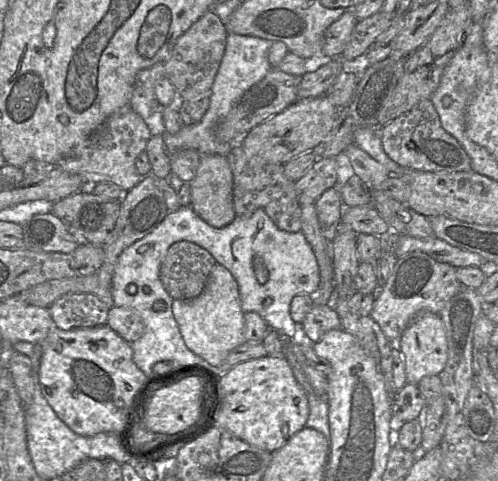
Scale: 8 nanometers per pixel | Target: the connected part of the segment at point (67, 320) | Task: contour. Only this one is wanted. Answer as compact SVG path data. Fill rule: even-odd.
M68 293L48 308L54 326L60 330L105 326L108 307L97 296L88 293Z

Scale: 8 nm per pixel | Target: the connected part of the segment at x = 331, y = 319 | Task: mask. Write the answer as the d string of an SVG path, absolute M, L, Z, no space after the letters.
M315 303L301 323L300 334L303 332L317 343L326 332L340 328L341 320L336 310L328 304Z

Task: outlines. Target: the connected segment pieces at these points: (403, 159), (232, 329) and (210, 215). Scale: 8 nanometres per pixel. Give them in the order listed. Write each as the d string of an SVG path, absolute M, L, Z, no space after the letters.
M428 99L381 128L380 138L385 153L399 166L424 172L471 171L470 158L461 144L441 126L439 116Z
M221 264L214 265L203 292L197 298L173 299L172 313L186 347L211 367L220 366L230 351L246 342L238 284Z
M201 155L194 178L189 182L191 189L190 207L207 224L222 228L236 217L233 205L233 175L225 156Z

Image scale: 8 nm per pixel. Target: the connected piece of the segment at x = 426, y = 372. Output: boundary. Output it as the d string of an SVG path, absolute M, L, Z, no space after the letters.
M431 312L416 316L402 333L399 349L405 362L407 383L418 385L426 376L440 375L448 360L446 331L441 316Z

